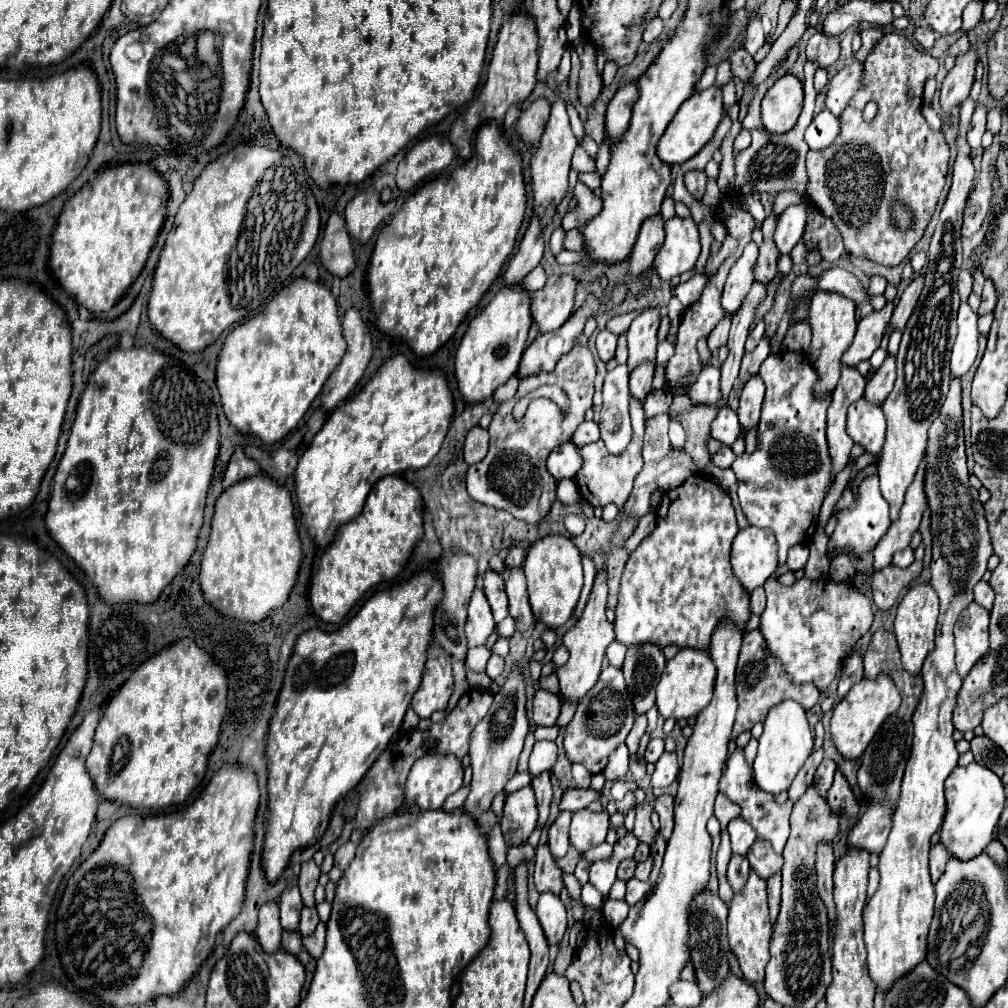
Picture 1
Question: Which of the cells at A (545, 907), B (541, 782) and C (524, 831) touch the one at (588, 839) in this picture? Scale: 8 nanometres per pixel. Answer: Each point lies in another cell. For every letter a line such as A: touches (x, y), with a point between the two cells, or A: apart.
A: apart
B: apart
C: apart

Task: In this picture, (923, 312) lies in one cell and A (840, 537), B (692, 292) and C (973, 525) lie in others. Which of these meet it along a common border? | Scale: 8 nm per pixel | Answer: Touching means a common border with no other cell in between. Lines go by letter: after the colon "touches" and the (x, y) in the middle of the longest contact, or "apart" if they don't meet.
A: touches (883, 497)
B: apart
C: touches (937, 417)

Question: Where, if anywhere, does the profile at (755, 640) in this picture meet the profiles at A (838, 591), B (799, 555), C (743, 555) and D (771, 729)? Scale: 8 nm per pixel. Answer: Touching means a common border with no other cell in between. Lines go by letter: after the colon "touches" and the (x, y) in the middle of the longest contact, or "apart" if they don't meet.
A: touches (782, 666)
B: apart
C: apart
D: touches (783, 701)

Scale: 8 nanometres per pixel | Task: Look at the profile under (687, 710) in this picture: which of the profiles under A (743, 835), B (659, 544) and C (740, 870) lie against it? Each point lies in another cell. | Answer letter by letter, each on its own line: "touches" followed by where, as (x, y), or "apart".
A: apart
B: touches (694, 649)
C: apart

